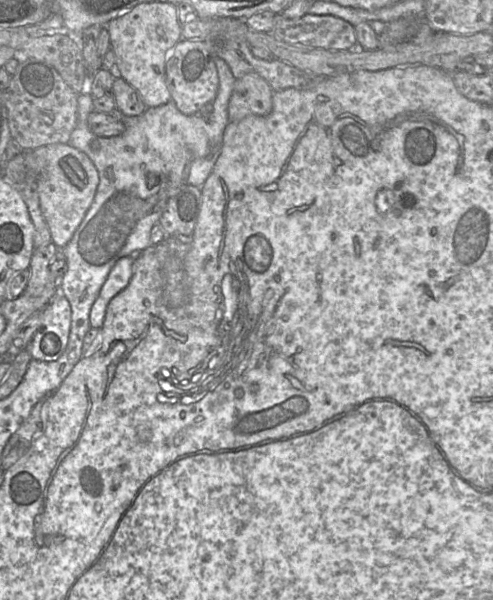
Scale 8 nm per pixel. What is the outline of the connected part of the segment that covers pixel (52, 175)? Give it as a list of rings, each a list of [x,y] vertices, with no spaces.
[[[57,143],[29,150],[25,167],[30,171],[28,181],[34,182],[52,243],[62,248],[70,241],[93,202],[99,183],[97,169],[87,154],[68,143]]]

